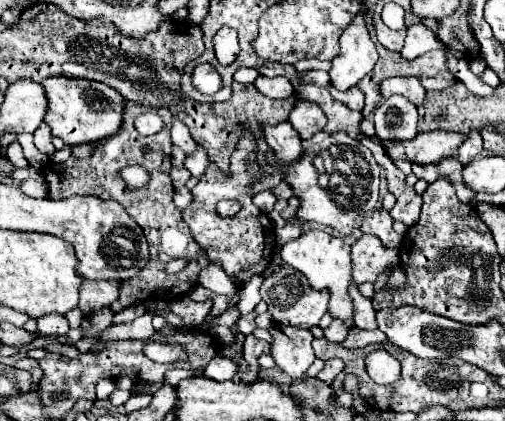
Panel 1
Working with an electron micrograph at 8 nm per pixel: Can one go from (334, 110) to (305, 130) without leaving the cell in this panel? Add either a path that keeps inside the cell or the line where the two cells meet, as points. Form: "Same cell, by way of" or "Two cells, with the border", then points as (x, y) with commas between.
Two cells, with the border (297, 99), (311, 101), (320, 106), (320, 109), (322, 109), (327, 117), (325, 130)

